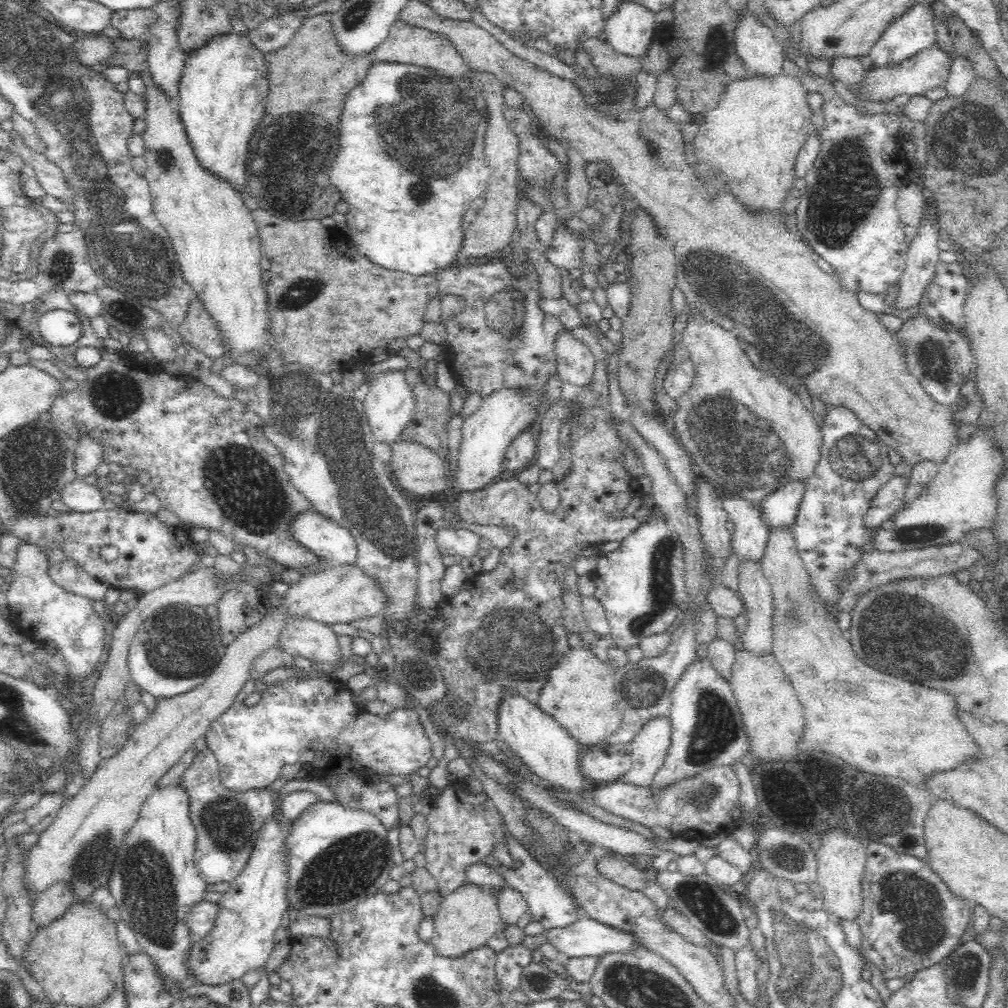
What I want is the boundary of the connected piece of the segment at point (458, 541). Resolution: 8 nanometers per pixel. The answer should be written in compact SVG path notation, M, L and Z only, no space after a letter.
M444 529L436 535L437 548L441 555L450 555L458 561L478 562L480 535L472 530Z

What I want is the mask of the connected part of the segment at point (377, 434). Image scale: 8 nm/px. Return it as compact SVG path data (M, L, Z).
M389 367L386 372L379 373L371 382L362 404L370 425L370 436L376 444L392 446L400 441L415 409L415 396L404 381L404 370Z

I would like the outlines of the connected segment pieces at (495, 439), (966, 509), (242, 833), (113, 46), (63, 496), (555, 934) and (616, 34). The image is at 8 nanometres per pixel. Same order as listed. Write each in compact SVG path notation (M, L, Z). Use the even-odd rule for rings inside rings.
M502 391L490 395L473 414L464 418L461 427L461 443L456 454L456 472L454 472L453 488L458 494L463 492L480 491L490 483L502 477L500 464L504 450L508 448L510 440L532 424L538 412L526 407L526 399L512 391Z
M977 428L977 433L971 439L952 450L945 463L937 467L936 476L926 485L922 494L919 494L913 501L905 503L902 510L895 512L894 529L887 530L883 527L874 529L869 540L872 541L876 550L893 552L908 548L927 548L961 540L964 539L964 530L970 530L970 528L987 529L987 521L990 520L990 516L994 516L991 485L994 484L994 478L998 476L999 465L998 453L990 447L990 443L983 438L982 431Z
M210 747L197 752L193 763L181 776L181 781L185 784L186 790L189 792L189 815L193 820L194 826L197 828L197 842L194 853L194 864L197 868L197 873L207 884L228 882L236 878L242 872L254 848L254 842L258 837L258 832L261 832L265 821L274 812L276 801L270 794L269 788L248 792L234 792L223 789L222 785L218 782L217 756Z
M116 37L108 39L110 48L108 56L100 60L100 64L107 67L122 67L130 73L138 74L147 70L147 56L149 53L149 42L146 37L124 38Z
M74 479L62 486L58 500L70 511L85 513L103 508L103 490L97 486L90 486L82 479Z
M585 916L570 926L544 929L546 941L559 956L598 957L608 952L626 952L636 947L630 935Z
M626 3L604 21L604 39L614 51L641 61L646 58L658 26L654 13Z

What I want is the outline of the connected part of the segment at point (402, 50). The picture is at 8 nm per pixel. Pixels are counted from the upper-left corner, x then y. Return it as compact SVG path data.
M395 21L389 30L388 38L384 44L374 52L375 61L382 63L410 64L413 66L430 68L439 71L445 75L464 77L468 69L466 64L462 62L462 57L458 55L458 51L450 46L446 39L434 33L404 25L402 22Z

